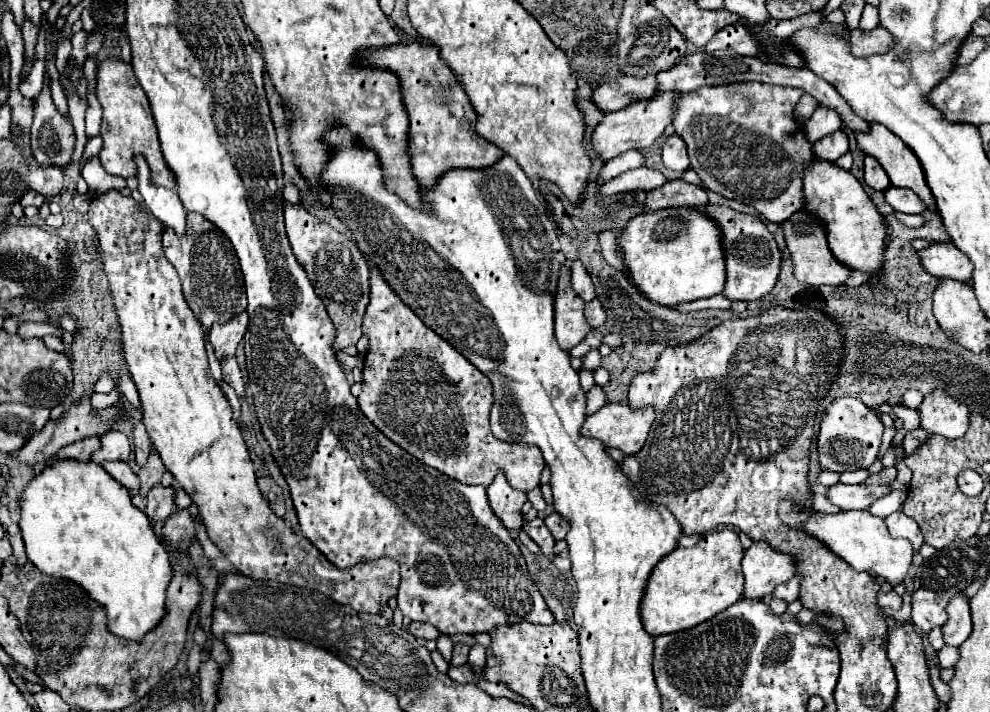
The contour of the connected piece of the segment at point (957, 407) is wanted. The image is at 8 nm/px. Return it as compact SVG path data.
M930 392L920 406L920 428L946 438L960 438L968 430L968 408L946 392Z

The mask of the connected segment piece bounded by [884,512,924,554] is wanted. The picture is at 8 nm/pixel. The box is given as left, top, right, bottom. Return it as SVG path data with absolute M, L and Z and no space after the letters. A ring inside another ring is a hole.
M894 512L894 514L890 514L884 522L886 522L886 528L888 528L890 536L910 540L910 542L912 542L912 548L916 550L916 554L920 552L924 540L922 540L922 532L920 532L918 524L916 524L912 518L904 516L902 512Z

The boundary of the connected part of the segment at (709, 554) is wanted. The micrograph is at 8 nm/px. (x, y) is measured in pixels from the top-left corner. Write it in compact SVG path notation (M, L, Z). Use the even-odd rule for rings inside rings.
M728 528L706 532L690 548L674 548L674 552L652 568L652 576L648 576L648 588L640 606L644 630L650 636L688 630L738 602L744 590L744 576L740 572L742 556L740 538Z

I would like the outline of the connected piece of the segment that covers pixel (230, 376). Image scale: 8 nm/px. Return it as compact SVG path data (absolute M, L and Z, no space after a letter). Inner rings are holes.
M230 356L230 358L224 358L220 362L222 366L222 378L238 392L238 396L244 396L244 382L242 382L242 372L238 368L238 362L236 362L236 356Z

